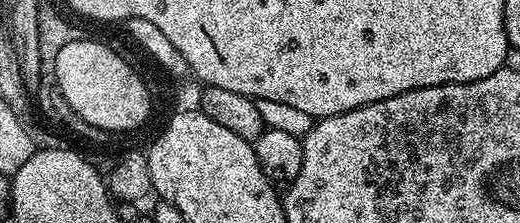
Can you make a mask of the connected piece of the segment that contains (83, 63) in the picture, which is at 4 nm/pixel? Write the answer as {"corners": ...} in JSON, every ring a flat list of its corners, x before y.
{"corners":[[82,38,70,42,59,50,59,58,55,58,55,72,57,73,59,90,63,98,73,108,75,114,93,120,93,125,112,127,112,129,123,129,141,121,145,116,147,90,144,88,142,73,136,72,119,53,97,40]]}

